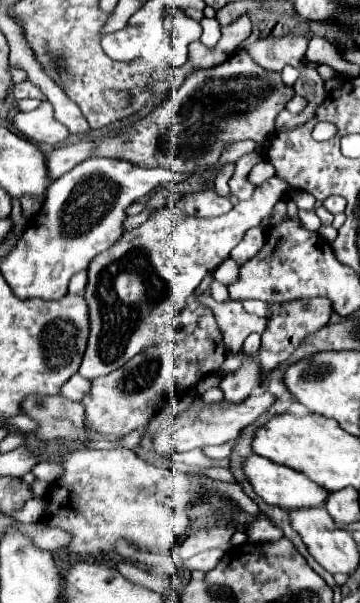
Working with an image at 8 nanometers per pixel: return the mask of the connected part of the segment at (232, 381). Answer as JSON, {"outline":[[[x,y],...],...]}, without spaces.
{"outline":[[[247,363],[243,371],[235,371],[235,375],[225,375],[219,387],[223,391],[225,401],[239,403],[247,399],[259,387],[259,371],[255,371],[255,367]]]}

